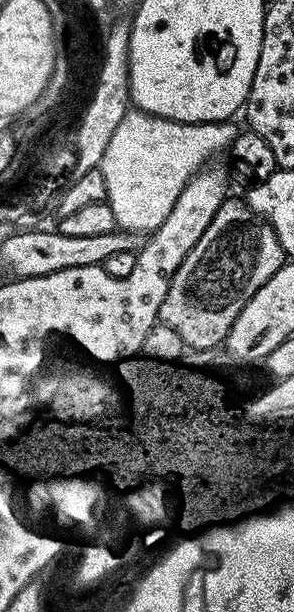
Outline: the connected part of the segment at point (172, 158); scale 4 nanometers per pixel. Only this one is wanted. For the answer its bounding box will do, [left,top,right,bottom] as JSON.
[99,111,239,235]

